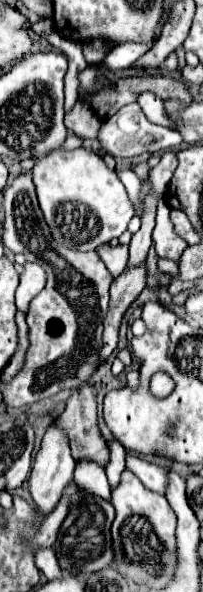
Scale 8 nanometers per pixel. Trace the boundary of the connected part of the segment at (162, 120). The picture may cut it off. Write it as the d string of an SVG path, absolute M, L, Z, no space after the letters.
M150 91L140 93L136 103L142 107L142 111L146 113L146 117L148 117L152 123L158 123L158 125L164 125L164 127L166 127L166 125L174 125L174 123L168 119L168 115L166 115L166 111L164 111L164 107L162 107L162 101L160 101L154 93L150 93Z

